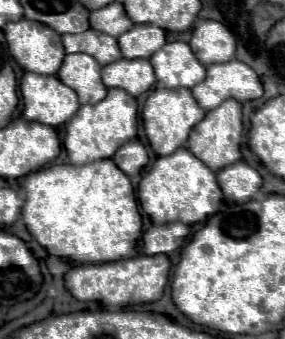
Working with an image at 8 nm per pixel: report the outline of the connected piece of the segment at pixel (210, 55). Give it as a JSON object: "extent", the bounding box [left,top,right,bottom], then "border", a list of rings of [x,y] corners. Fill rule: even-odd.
{"extent":[190,20,236,66],"border":[[[202,20],[190,40],[190,48],[194,50],[196,58],[208,66],[214,62],[228,62],[234,58],[236,40],[232,32],[216,20]]]}

